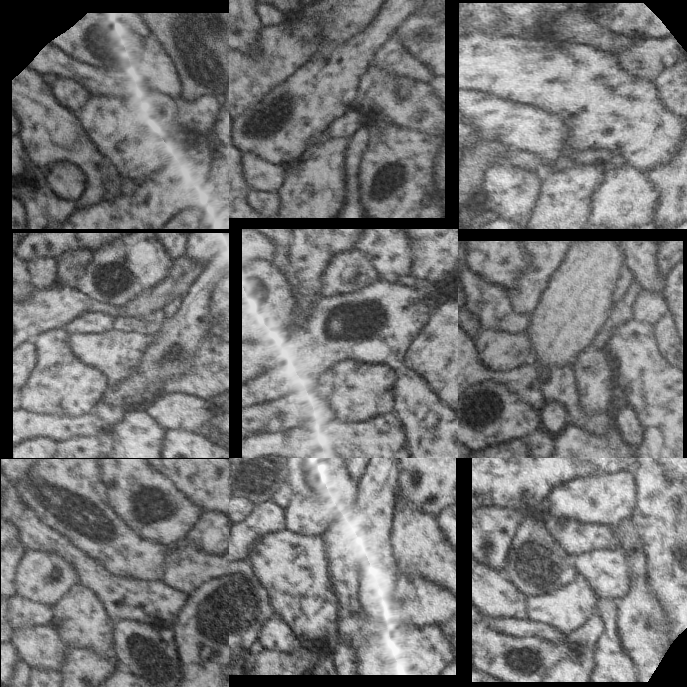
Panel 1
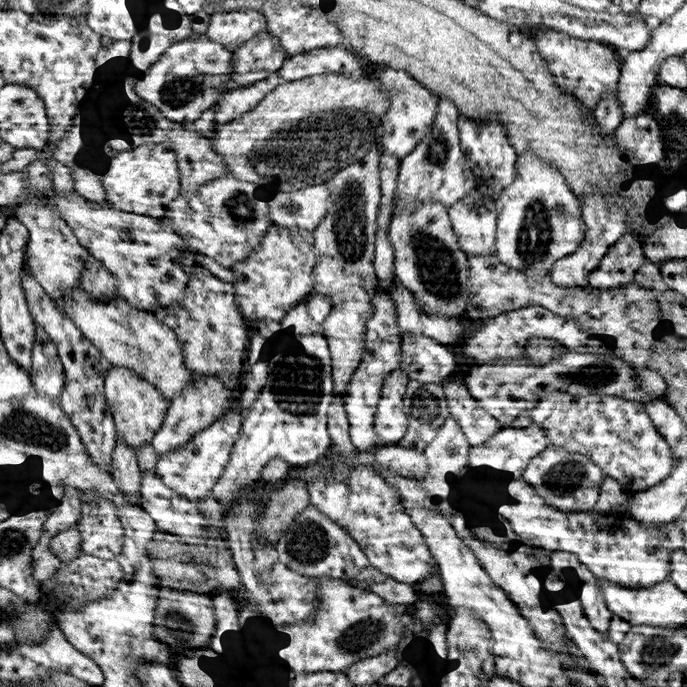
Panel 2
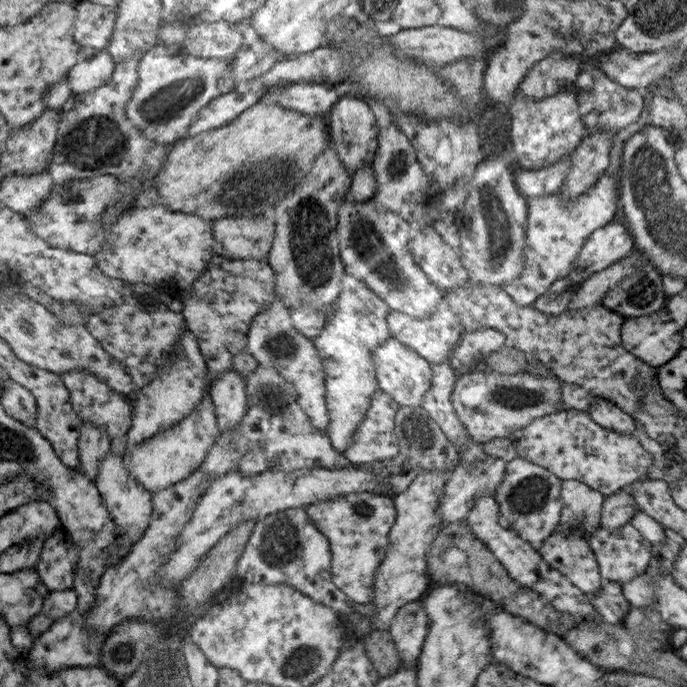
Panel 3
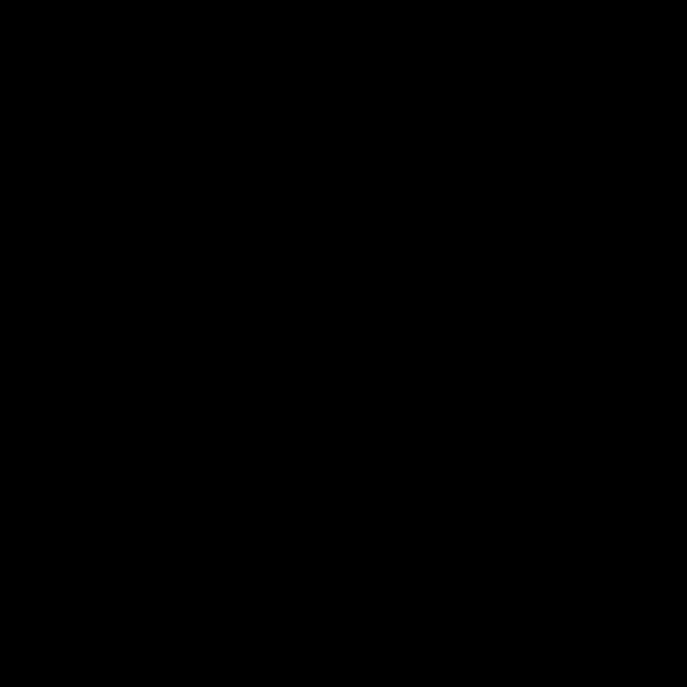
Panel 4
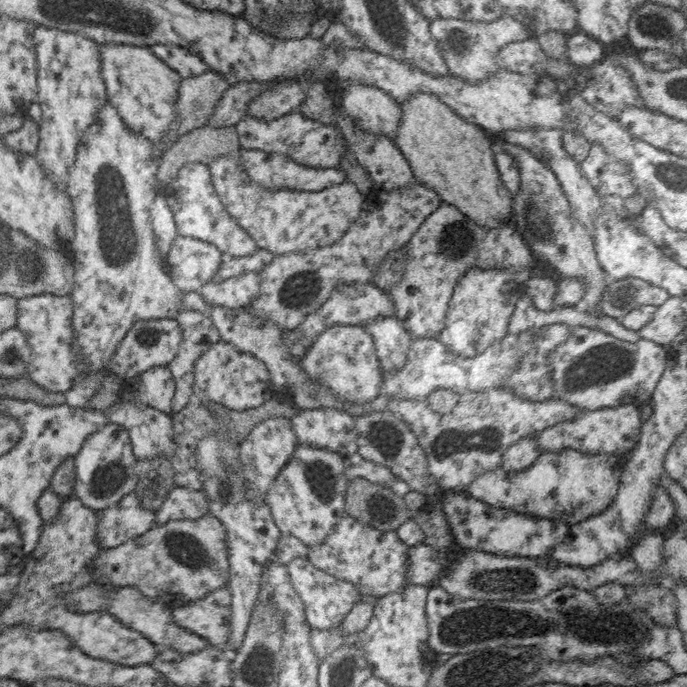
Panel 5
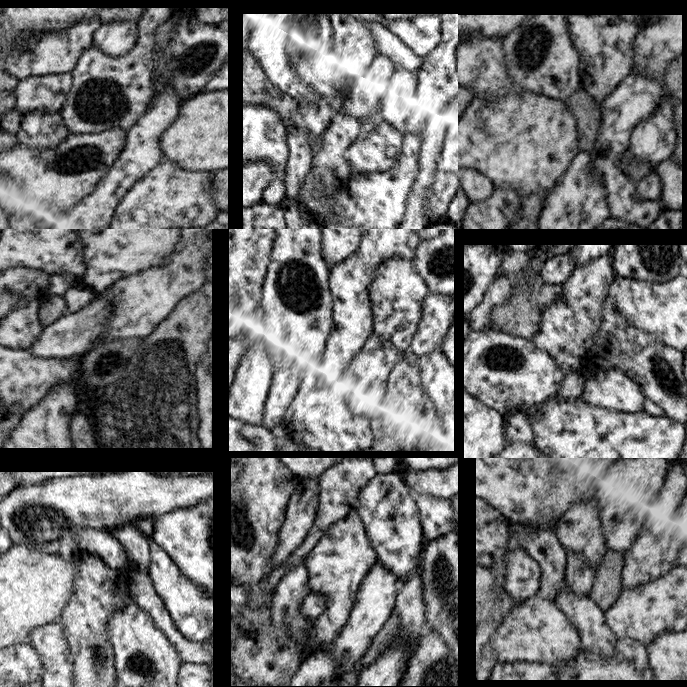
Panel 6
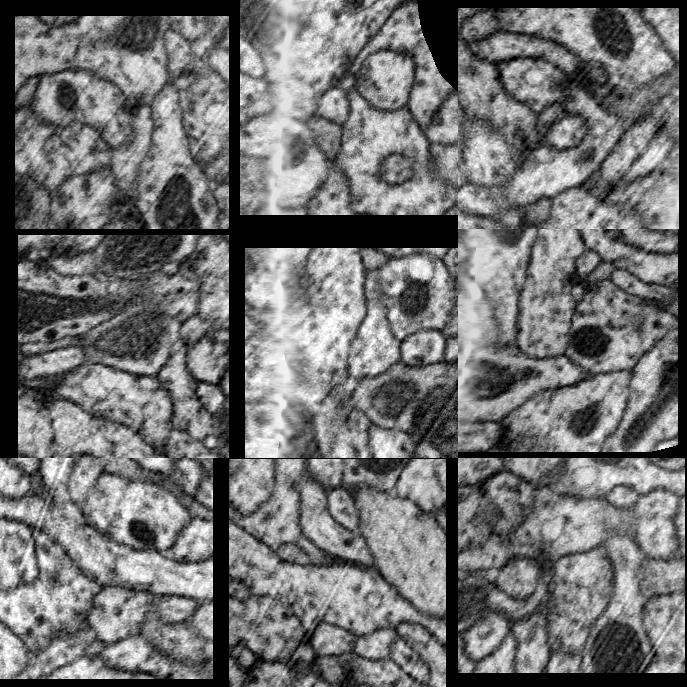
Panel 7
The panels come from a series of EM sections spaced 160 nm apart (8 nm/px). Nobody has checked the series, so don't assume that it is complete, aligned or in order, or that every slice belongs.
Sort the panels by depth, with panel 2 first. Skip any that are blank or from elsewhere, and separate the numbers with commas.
2, 3, 6, 5, 7, 1

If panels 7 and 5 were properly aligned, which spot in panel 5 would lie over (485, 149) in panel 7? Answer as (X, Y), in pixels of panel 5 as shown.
(370, 89)

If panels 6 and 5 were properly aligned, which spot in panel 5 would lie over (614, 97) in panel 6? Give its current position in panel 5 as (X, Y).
(111, 416)

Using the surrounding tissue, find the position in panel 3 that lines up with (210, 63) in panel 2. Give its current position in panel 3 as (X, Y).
(181, 77)

